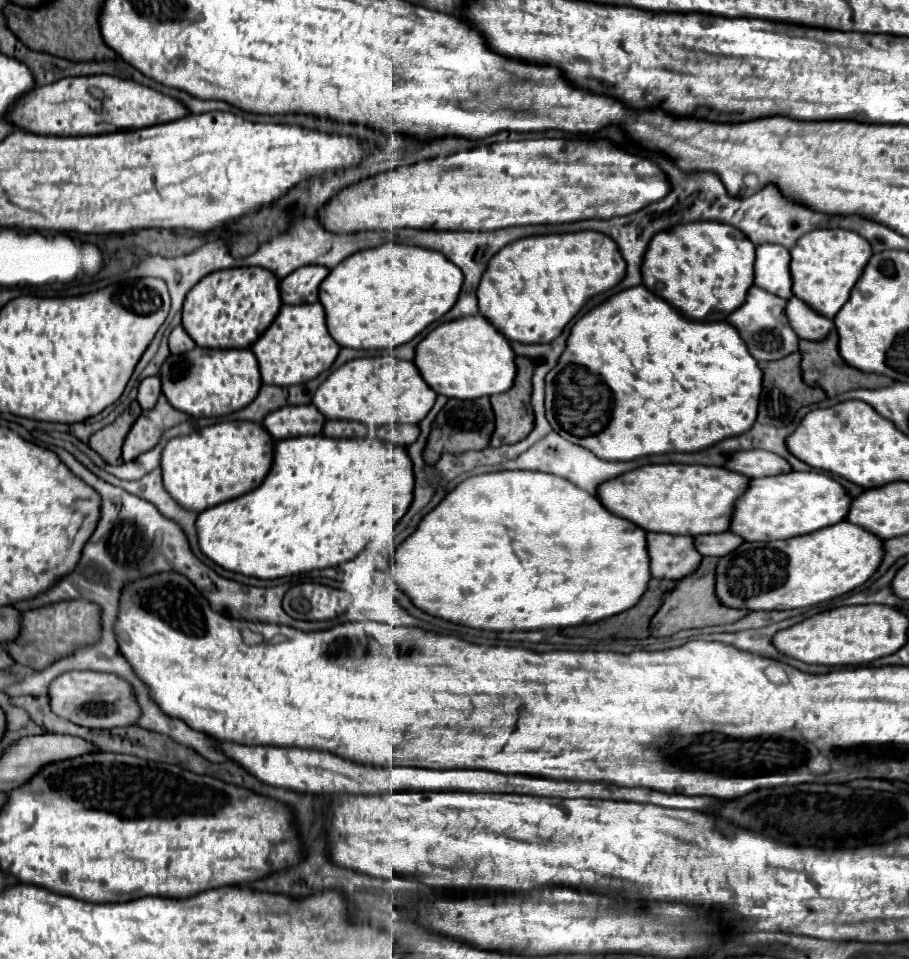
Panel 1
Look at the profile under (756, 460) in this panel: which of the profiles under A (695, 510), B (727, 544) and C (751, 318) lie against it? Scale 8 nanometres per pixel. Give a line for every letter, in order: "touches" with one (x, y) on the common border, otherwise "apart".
A: touches (737, 472)
B: apart
C: apart

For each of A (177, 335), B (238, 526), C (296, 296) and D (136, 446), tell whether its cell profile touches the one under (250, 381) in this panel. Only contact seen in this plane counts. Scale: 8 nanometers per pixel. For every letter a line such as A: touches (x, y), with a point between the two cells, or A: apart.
A: touches (184, 352)
B: apart
C: apart
D: touches (176, 408)

